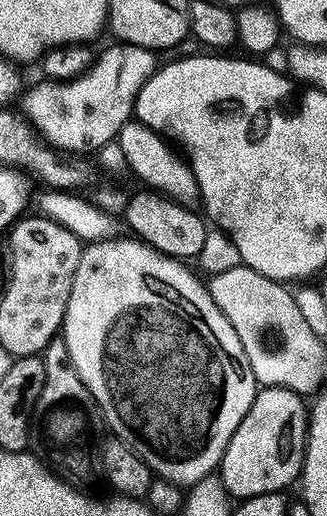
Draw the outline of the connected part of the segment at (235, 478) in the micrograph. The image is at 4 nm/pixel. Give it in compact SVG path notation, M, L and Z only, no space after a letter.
M283 387L258 388L251 411L247 411L243 423L239 423L235 435L231 435L227 443L225 454L221 456L219 480L230 498L244 499L264 493L279 493L288 490L288 485L300 478L301 468L305 466L305 443L309 431L310 410L305 401L302 394Z

